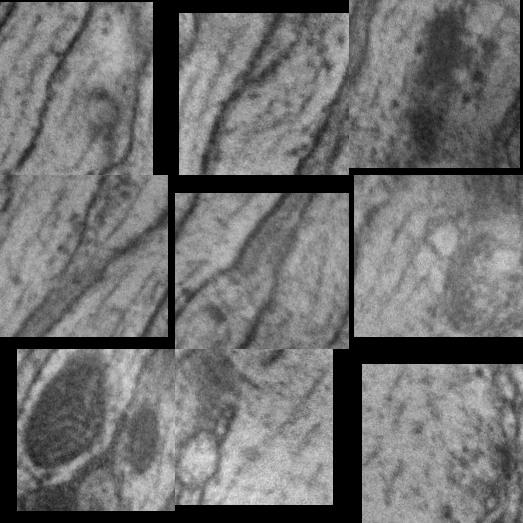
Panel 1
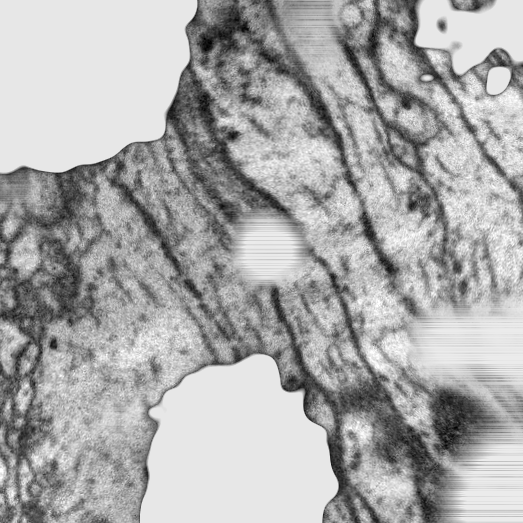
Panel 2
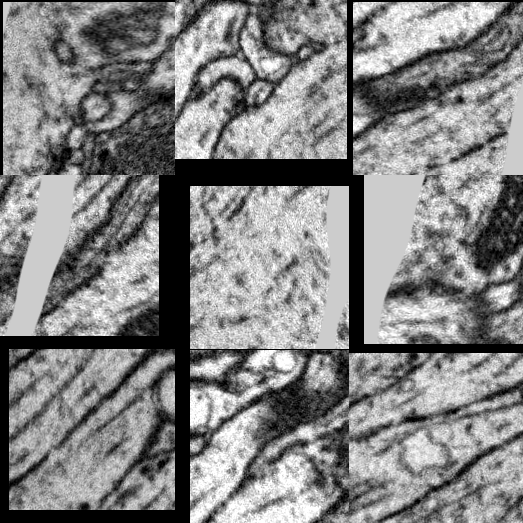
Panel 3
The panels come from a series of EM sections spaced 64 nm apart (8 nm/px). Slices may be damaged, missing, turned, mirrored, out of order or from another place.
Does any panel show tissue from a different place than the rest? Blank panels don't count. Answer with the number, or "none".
none

